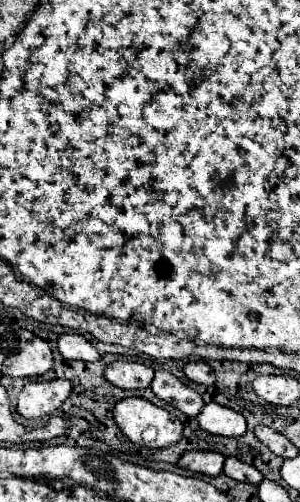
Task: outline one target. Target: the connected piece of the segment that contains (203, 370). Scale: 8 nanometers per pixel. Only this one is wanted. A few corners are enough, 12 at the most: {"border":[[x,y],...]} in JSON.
{"border":[[189,361],[183,373],[193,383],[213,385],[215,371],[205,361]]}

